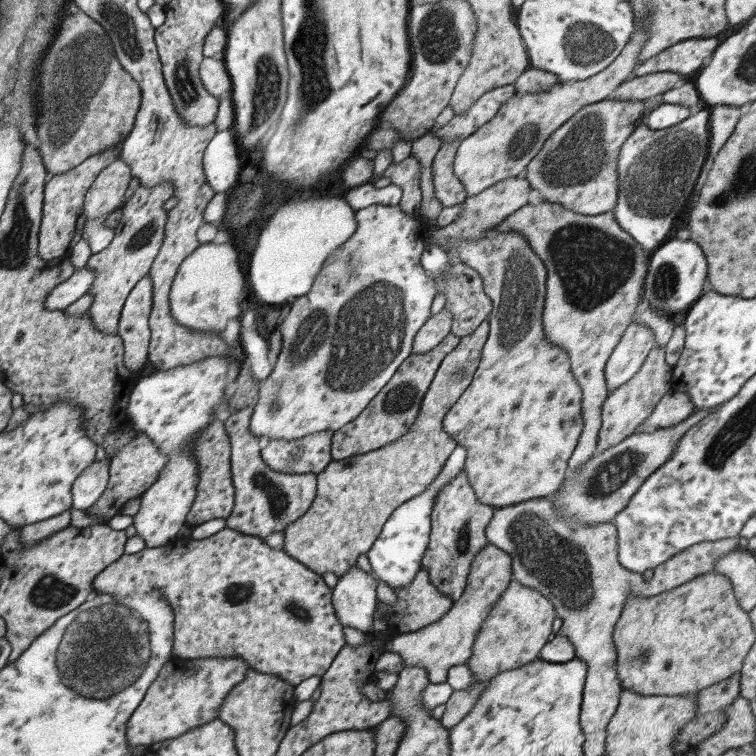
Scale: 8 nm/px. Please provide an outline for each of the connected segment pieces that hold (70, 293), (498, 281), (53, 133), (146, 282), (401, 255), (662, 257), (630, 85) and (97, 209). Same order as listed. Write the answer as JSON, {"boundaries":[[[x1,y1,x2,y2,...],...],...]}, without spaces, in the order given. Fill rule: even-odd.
{"boundaries":[[[86,266,80,271,76,271,46,296,45,308,64,311,67,306,76,302,90,290,94,280,96,280,96,271,92,271]],[[504,231,504,233,492,234,478,241,458,242,456,245,447,245,447,248,449,248,449,251,458,251,458,253,460,253,461,262,474,269,481,276,484,284,484,292,490,297,493,310,487,318,489,323,489,335,483,346,478,368,472,377,472,381,470,381,466,390,462,393,462,396,454,403,454,406,450,408,444,420,442,420,444,431,454,437,457,445,464,445,464,447,466,447,467,458,465,460,464,470,466,471,466,475,468,475,468,480,476,493,476,497,478,497,478,500,482,501,482,503,492,505,495,508,502,508,530,499,552,496,558,492,562,481,566,479,568,461,574,453,584,424,583,415,581,414,583,392,575,376,572,374,570,356,566,354,564,348,554,346,550,340,546,340,546,334,544,334,542,314,546,300,546,265,544,265,542,259,540,259,538,254,531,248,525,236,522,235,522,233,518,233,518,231],[546,422,576,422,576,424,550,424,550,426,548,426,550,432,548,432,546,438,552,438,552,440,544,440,544,436,542,436,544,430,542,430,542,428,544,428]],[[78,11,76,14,66,15,59,22,58,32,52,44,42,53,34,85,36,85,34,127,41,142,39,153,43,157,48,175,56,176,66,172,82,164,86,158,102,154,108,148,123,143,134,128,141,105,140,85,119,63,106,28,92,20,86,12]],[[146,275,134,285,123,304,118,333,124,345,124,365,132,371,142,368,147,360,152,294,152,279]],[[372,204,355,212,358,228,351,238,339,247,330,258,326,258,322,270,318,272,312,290,304,296,296,297,288,318,278,326,282,334,282,348,272,372,261,382,258,395,253,400,252,416,250,416,250,433,256,436,269,436,270,439,300,439,310,433,325,430,337,431,352,422,370,404,370,401,382,390,382,387,394,376,394,372,408,356,412,354,414,337,420,328,431,317,431,304,437,294,434,280,422,266,422,252,429,245,429,229,418,217,407,216,399,205]],[[670,239,651,255,647,262,643,298,650,306,666,314,690,309,702,296,704,282,708,278,708,262,702,248,690,239]],[[654,72,654,74,637,76,632,80,623,81,611,97,616,101,646,101,652,96,663,95,685,81,686,78,676,72]],[[121,157,106,165,85,195,84,221,102,219,123,209,132,178,130,165]]]}

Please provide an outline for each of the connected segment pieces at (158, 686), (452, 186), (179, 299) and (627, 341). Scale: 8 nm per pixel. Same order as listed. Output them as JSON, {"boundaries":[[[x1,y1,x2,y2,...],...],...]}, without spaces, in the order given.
{"boundaries":[[[206,656,194,660,172,657,164,664,158,678,151,683,144,699,131,714,126,732,128,747,148,748,219,719,218,712,224,699,246,679,250,670,247,661,240,656]],[[460,142,442,144,432,162,435,196,443,208,463,204,468,198,464,184,453,173,458,145]],[[202,244,180,263,174,276,169,292,170,315,178,325,190,330,219,334,229,320,242,317,239,297,243,287,244,276,233,244]],[[630,323,614,347,605,366,605,380,608,390,616,390,628,382,644,364,646,356,656,345,656,336,644,324]]]}

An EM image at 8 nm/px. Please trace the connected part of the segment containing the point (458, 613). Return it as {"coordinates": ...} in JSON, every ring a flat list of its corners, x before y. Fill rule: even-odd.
{"coordinates":[[486,544,472,560,468,584,458,600,453,602,450,610,440,620,416,632,394,633,393,636,386,637,385,650,398,654,404,666,424,668,428,672,431,684,447,683,450,668,470,661,474,640,484,620,490,616,490,610,496,606,511,580,510,555,492,544]]}

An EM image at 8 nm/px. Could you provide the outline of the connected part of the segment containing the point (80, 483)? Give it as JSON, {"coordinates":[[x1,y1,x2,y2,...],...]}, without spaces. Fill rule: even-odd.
{"coordinates":[[110,458,104,461,94,460,86,470,80,472,72,486,72,506,76,510,86,511,92,508,98,498,106,490,109,479,111,478]]}

